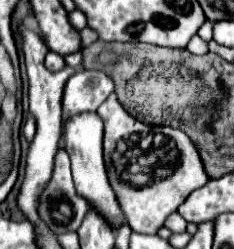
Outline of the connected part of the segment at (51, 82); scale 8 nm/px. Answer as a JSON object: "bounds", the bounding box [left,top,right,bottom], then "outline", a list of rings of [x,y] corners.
{"bounds":[18,26,76,222],"outline":[[[22,26],[22,42],[24,42],[26,70],[28,70],[28,78],[30,78],[30,114],[36,118],[38,130],[36,130],[36,136],[34,136],[34,140],[30,144],[30,150],[28,150],[26,176],[24,176],[24,184],[20,188],[20,194],[18,194],[18,206],[20,206],[20,210],[26,214],[26,218],[30,222],[38,222],[36,202],[38,202],[38,196],[40,196],[44,184],[52,176],[54,154],[56,154],[58,138],[60,138],[60,122],[62,122],[60,98],[62,98],[62,90],[64,90],[64,82],[68,82],[68,79],[76,70],[68,65],[56,73],[46,70],[44,56],[48,54],[48,46],[32,30],[28,30],[26,26]]]}

